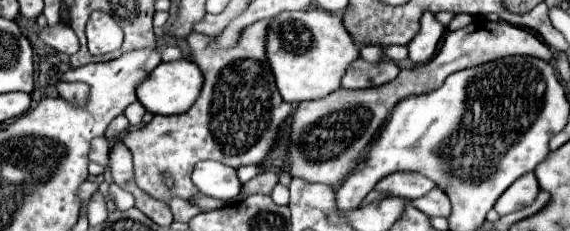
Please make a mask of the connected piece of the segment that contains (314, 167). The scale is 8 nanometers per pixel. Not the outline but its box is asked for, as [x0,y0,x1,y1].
[288,19,552,185]

